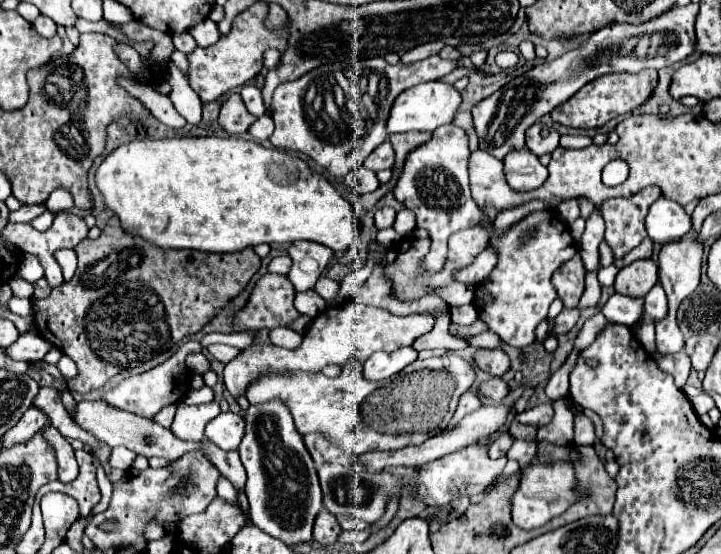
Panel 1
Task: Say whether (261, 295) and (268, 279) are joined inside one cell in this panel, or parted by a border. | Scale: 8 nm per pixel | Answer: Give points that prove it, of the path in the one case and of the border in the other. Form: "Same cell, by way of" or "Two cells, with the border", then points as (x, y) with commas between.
Same cell, by way of (264, 287)

